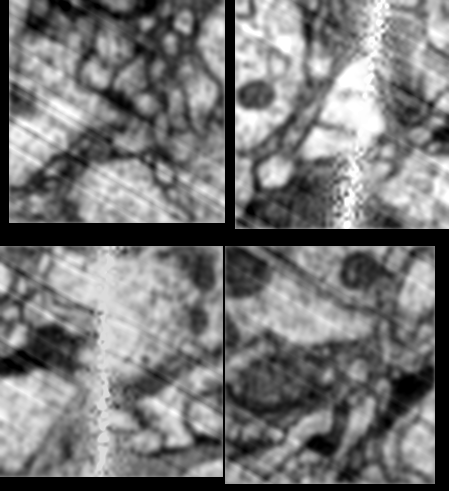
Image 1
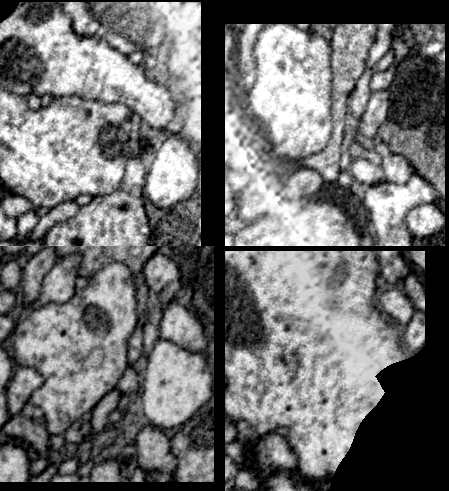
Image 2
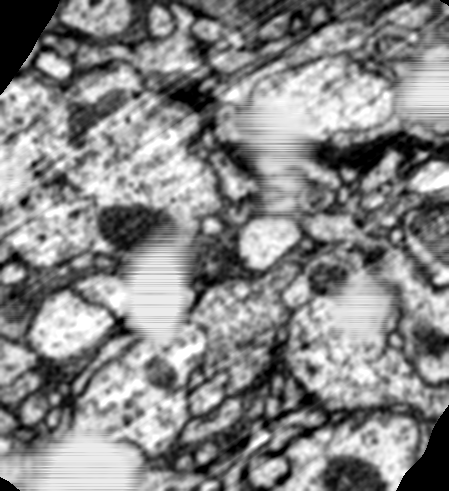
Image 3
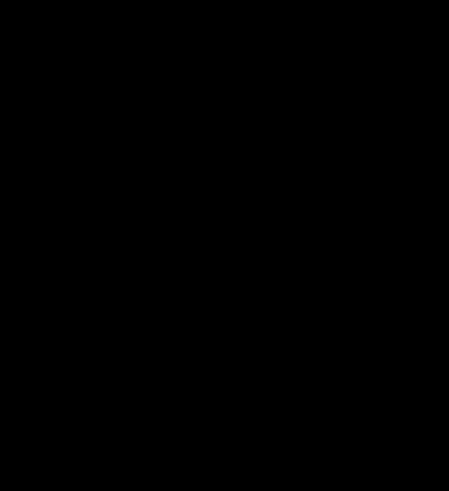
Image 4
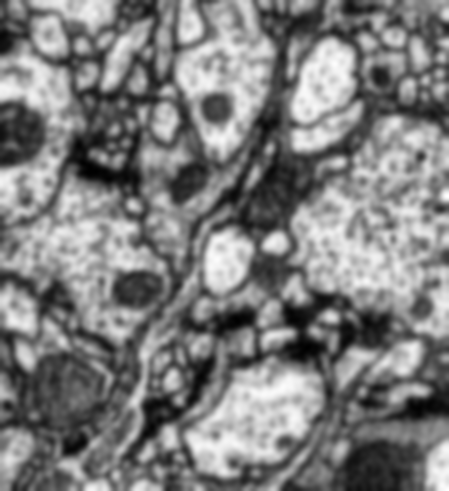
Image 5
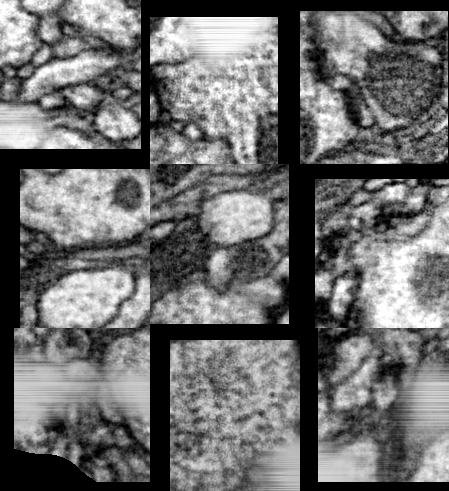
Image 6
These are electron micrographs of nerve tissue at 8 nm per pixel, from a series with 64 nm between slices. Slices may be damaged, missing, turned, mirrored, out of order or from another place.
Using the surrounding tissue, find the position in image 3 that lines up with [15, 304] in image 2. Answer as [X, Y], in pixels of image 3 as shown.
[200, 445]

